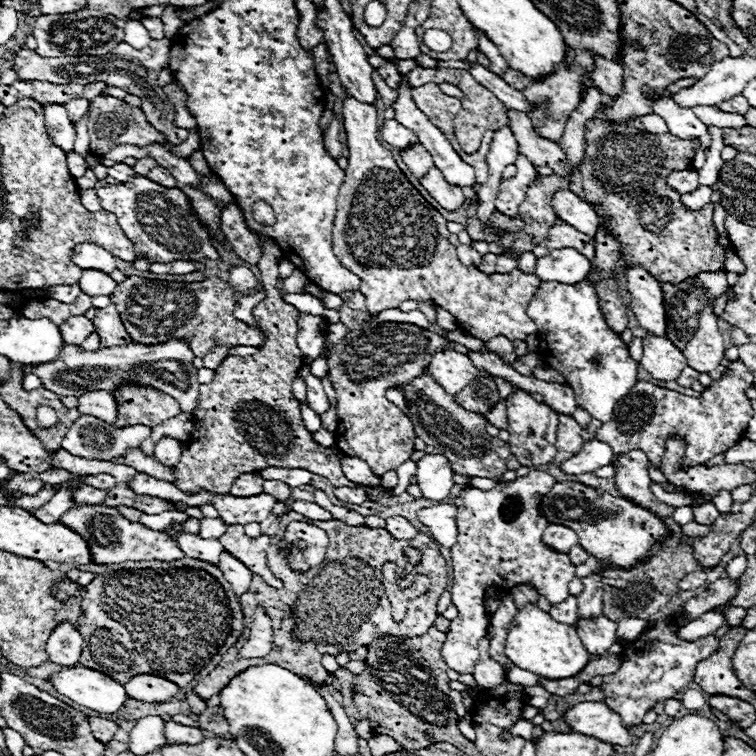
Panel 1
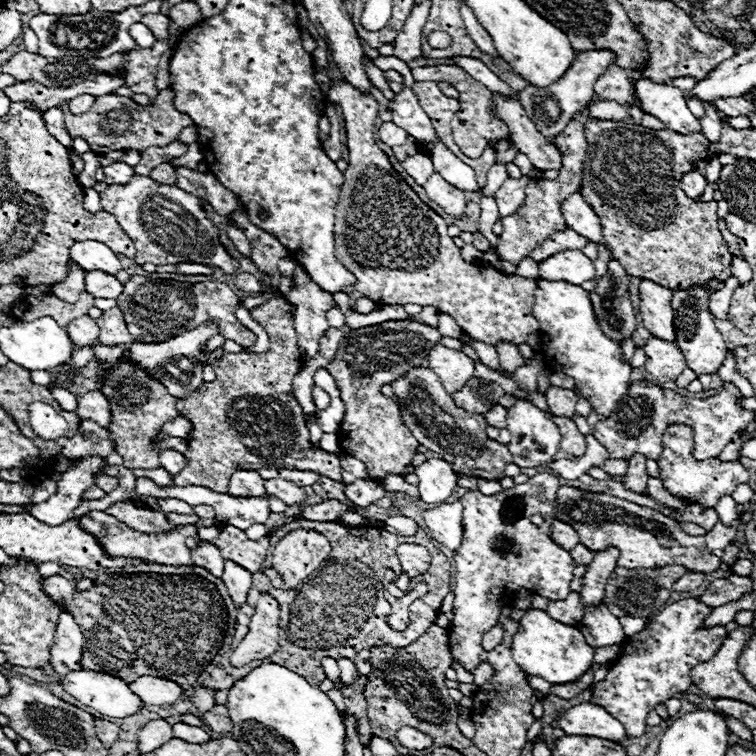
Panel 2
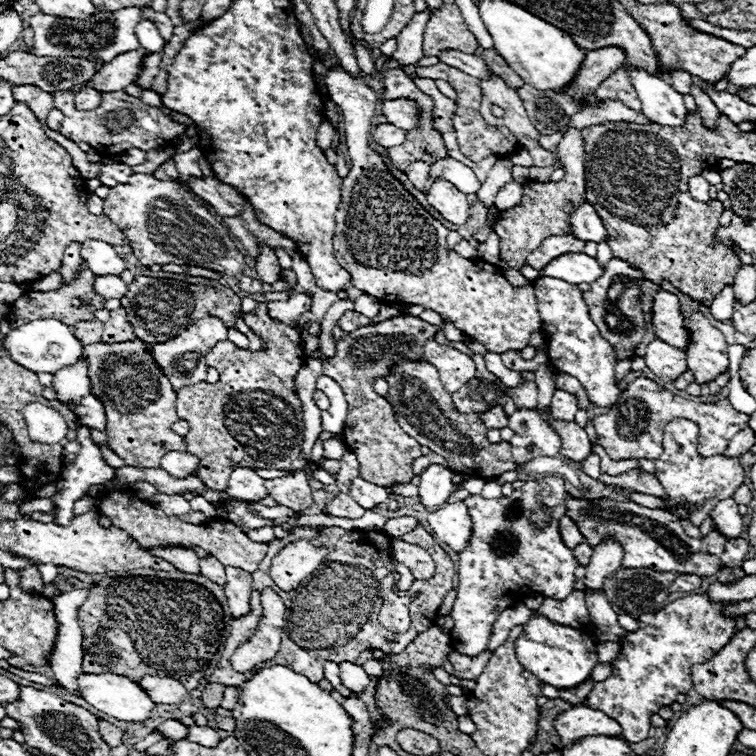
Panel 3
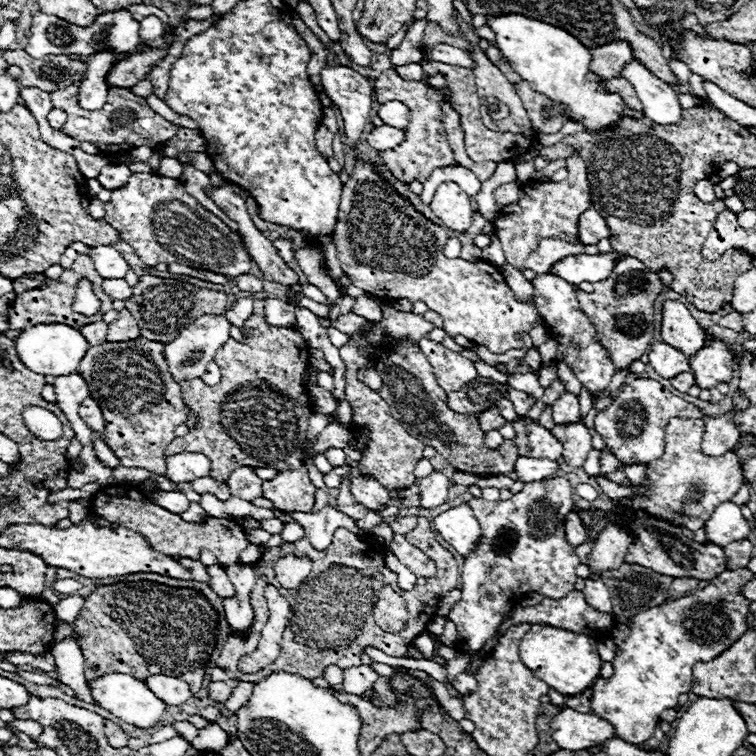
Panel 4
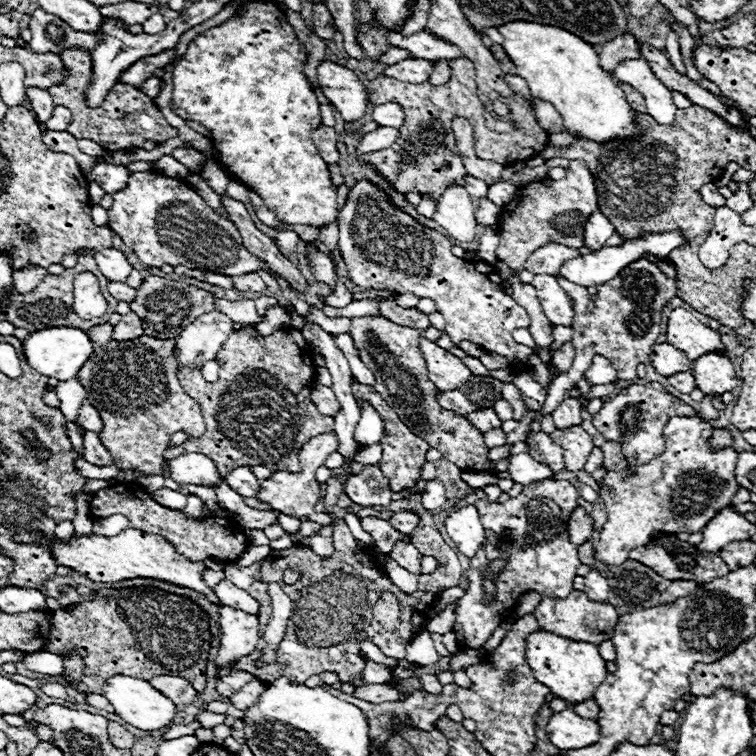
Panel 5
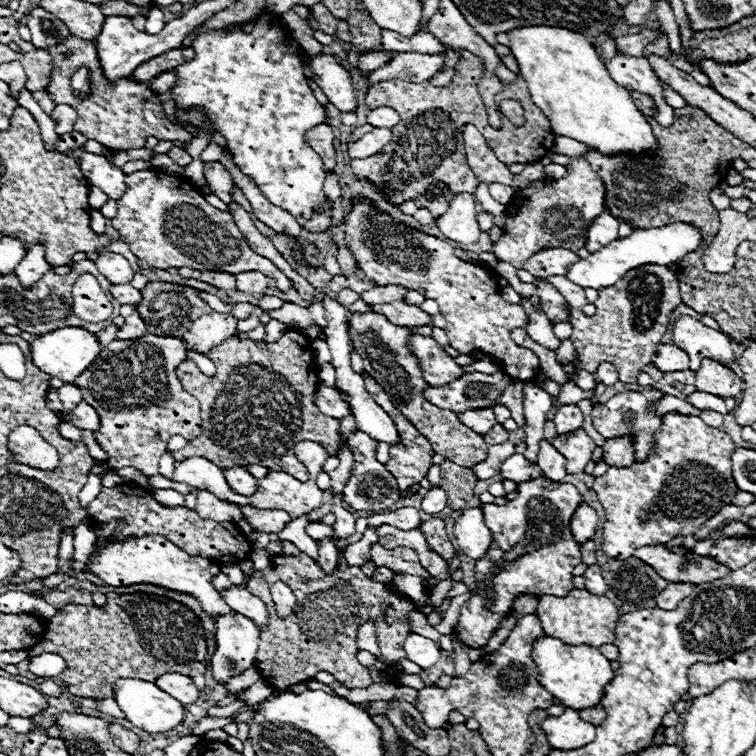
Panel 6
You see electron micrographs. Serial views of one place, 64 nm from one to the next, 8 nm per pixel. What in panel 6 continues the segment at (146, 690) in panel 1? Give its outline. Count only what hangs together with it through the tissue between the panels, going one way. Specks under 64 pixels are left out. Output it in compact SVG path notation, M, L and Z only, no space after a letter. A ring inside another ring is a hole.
M180 672L160 674L154 684L158 688L164 688L164 692L168 692L170 696L176 696L176 700L180 700L182 704L192 704L200 698L200 690L194 686L194 682Z

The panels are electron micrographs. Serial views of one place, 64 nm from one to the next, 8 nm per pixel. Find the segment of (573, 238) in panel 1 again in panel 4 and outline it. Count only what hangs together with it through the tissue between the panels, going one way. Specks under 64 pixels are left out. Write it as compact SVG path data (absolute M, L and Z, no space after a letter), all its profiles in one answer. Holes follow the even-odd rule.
M542 240L540 248L526 258L524 268L534 270L536 274L548 274L550 268L564 260L566 256L578 256L584 252L584 244L568 244L564 240Z

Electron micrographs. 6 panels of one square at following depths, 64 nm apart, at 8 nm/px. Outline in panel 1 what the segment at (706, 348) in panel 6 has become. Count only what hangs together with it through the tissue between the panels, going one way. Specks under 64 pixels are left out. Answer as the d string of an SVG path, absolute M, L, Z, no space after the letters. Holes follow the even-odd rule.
M634 266L626 270L626 286L632 294L630 308L638 324L650 334L666 336L666 310L660 284L644 268Z

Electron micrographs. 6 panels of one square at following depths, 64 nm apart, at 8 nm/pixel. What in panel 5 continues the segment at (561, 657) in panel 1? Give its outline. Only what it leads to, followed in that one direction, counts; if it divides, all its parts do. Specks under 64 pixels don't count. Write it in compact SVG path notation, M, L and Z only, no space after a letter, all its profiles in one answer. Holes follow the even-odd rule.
M544 630L528 636L526 660L534 670L536 680L540 680L540 684L546 684L554 696L566 700L568 704L578 704L594 698L594 690L608 676L606 660L598 654L598 646L586 642L574 642Z

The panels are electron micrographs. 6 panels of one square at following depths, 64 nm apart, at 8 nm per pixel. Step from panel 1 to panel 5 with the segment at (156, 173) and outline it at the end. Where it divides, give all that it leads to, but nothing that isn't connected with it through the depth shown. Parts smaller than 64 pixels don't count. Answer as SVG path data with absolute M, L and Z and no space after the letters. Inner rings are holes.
M162 156L154 162L154 168L158 172L164 172L164 176L180 176L184 178L188 174L188 168L182 166L178 160L174 160L172 156Z

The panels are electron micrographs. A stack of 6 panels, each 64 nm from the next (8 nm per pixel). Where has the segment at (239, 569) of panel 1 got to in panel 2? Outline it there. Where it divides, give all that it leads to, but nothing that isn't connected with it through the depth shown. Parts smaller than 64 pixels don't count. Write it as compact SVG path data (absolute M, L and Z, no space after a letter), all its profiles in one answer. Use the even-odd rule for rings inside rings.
M224 562L224 576L222 576L226 588L228 588L228 594L234 602L236 608L242 608L246 604L246 596L248 596L248 590L252 586L252 574L244 568L240 568L238 564L232 564L232 562Z

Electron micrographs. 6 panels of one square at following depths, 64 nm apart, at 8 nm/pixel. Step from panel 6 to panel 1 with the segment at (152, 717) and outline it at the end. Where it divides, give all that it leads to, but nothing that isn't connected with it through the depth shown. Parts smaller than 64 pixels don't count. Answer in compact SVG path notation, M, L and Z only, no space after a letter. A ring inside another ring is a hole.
M84 666L62 668L50 682L60 694L68 696L76 704L104 714L116 714L128 700L128 694L120 682Z

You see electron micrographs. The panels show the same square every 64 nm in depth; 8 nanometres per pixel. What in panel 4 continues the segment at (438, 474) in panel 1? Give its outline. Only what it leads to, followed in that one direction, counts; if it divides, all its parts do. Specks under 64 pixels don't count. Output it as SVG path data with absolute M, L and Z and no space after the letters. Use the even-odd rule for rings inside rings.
M432 472L428 478L420 480L420 498L422 508L436 508L448 500L448 478L440 472Z

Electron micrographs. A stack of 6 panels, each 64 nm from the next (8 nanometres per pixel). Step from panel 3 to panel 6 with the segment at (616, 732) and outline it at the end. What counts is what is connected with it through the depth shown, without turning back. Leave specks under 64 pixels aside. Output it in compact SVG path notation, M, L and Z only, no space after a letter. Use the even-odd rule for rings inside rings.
M566 708L562 716L546 718L542 730L548 744L556 750L576 750L596 738L596 726L584 722L572 708Z

